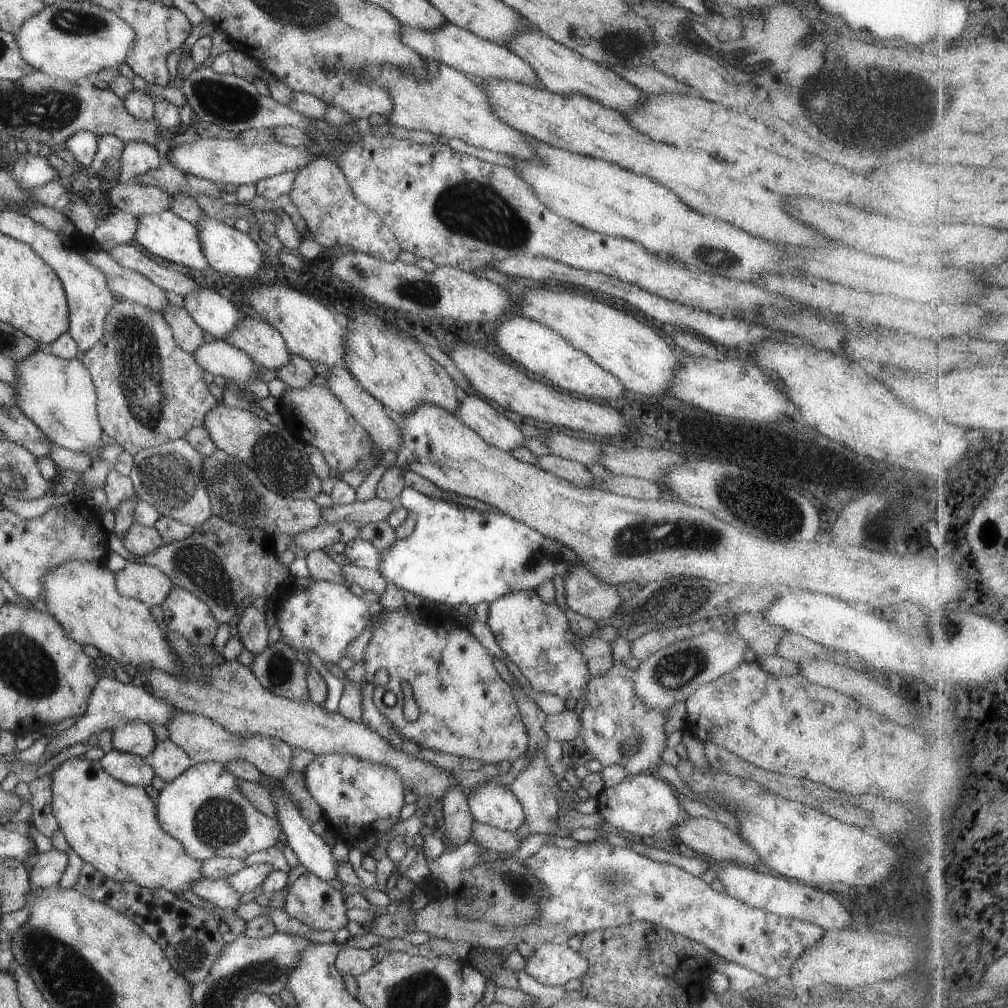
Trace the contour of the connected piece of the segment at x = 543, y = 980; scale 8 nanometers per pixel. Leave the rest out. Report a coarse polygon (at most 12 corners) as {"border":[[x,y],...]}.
{"border":[[566,944],[534,947],[522,969],[555,986],[584,974],[588,962]]}

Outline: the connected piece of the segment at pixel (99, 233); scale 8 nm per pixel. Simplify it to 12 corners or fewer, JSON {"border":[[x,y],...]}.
{"border":[[106,215],[91,240],[106,251],[134,238],[136,218]]}

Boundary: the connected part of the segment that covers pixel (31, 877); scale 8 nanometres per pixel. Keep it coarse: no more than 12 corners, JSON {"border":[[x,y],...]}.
{"border":[[50,849],[34,856],[28,886],[57,884],[67,852]]}

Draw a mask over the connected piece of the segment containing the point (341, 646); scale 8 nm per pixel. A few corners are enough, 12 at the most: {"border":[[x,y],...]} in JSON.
{"border":[[345,585],[282,588],[280,641],[336,664],[370,622]]}

